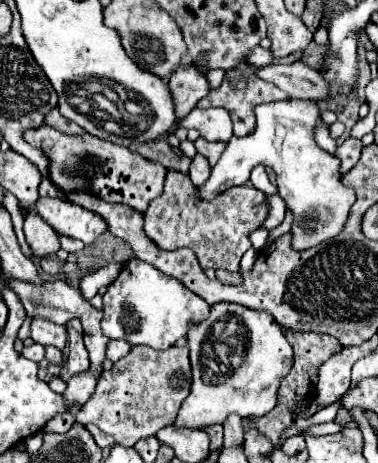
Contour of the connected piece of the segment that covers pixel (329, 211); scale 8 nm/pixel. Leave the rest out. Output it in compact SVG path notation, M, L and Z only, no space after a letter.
M286 99L262 103L254 109L256 127L244 137L232 137L220 161L212 167L210 179L200 187L202 199L214 199L218 193L250 179L254 165L272 167L278 177L278 191L286 207L294 213L292 247L302 251L338 235L354 203L354 191L340 183L340 161L314 143L320 107L314 99Z

